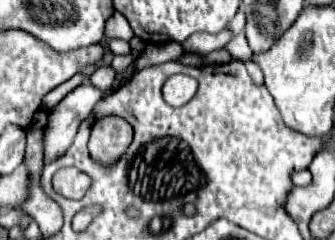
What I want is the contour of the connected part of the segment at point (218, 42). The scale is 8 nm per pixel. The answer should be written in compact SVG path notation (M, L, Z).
M223 29L223 31L217 33L217 35L195 33L195 35L187 37L187 41L183 41L181 47L187 49L187 51L197 51L197 53L201 53L201 55L207 55L207 53L211 53L211 51L215 51L215 49L225 47L231 37L233 37L233 35L229 33L229 29Z

